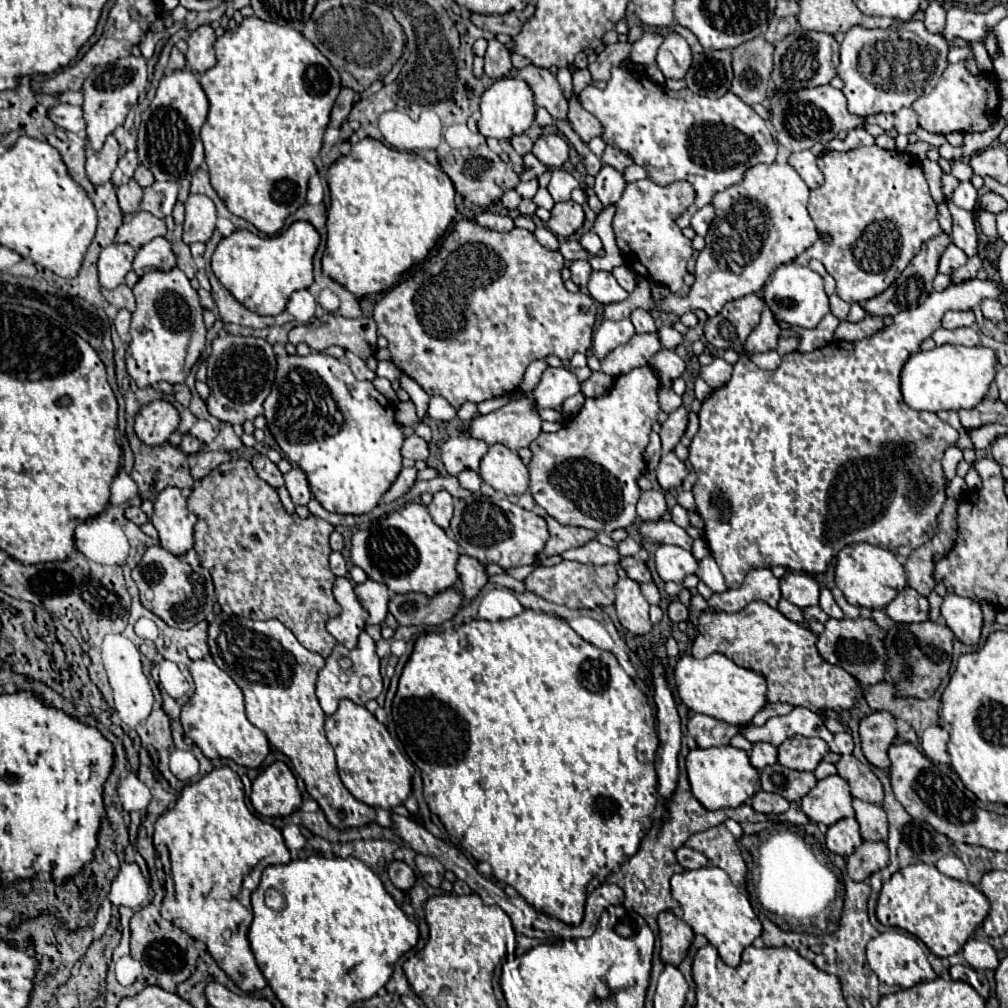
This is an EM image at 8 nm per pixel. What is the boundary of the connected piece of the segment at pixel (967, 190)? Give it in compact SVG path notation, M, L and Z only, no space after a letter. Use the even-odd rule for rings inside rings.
M970 181L966 183L960 183L954 193L952 193L952 201L962 207L962 209L968 209L968 211L974 211L976 209L976 203L978 203L978 195L976 195L976 189L972 187Z

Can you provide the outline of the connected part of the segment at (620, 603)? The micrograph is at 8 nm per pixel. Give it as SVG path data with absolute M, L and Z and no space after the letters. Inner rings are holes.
M628 577L620 579L614 587L614 595L616 595L616 603L614 603L616 613L618 613L622 627L626 627L634 635L648 633L652 629L652 623L648 619L650 605L640 593L638 583Z

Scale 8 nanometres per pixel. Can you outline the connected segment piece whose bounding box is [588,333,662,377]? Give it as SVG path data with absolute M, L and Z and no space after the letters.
M656 333L634 335L628 343L612 349L602 361L598 361L598 357L594 355L588 355L588 367L590 371L602 371L606 375L620 377L622 373L628 373L634 367L646 365L648 359L660 349L662 345Z

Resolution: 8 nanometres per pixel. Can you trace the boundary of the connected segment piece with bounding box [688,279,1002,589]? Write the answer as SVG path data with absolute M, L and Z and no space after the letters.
M970 279L960 285L948 285L940 293L936 293L936 291L930 293L930 297L922 305L918 305L916 309L898 313L890 327L886 327L884 331L876 333L870 339L862 339L862 341L854 341L854 343L832 341L826 347L820 347L812 353L794 351L794 353L784 355L780 367L774 371L766 371L766 369L756 367L744 355L736 361L730 381L726 385L722 385L720 389L714 389L712 395L702 403L702 409L698 415L700 429L688 447L688 461L698 475L698 481L694 483L692 491L694 491L694 503L696 503L698 515L704 521L704 541L710 549L710 555L714 557L714 561L718 563L718 567L724 575L728 589L738 589L742 585L742 579L746 577L746 573L752 569L758 569L758 567L782 565L786 569L802 571L808 575L824 573L828 569L830 561L836 557L834 553L838 553L844 545L858 543L858 541L866 541L876 547L888 549L896 557L900 557L900 555L908 557L914 549L924 545L936 533L936 517L942 509L942 503L946 501L946 481L944 481L944 471L942 471L940 459L942 459L946 447L950 447L958 441L958 431L952 429L946 421L942 421L936 413L910 409L902 401L898 377L900 377L900 371L902 371L902 365L906 363L906 359L912 353L920 351L920 343L924 339L928 339L940 327L942 315L946 311L972 309L972 307L980 305L982 299L996 299L1000 293L1002 293L1000 285L992 279L986 279L986 281Z

